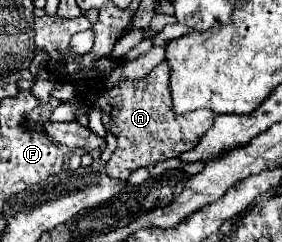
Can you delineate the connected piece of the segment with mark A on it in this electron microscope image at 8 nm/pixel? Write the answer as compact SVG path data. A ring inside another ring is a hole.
M163 62L143 80L127 80L111 90L105 90L103 80L97 76L89 74L89 78L85 78L89 90L81 96L81 100L87 100L91 106L103 108L103 126L107 128L107 132L113 132L117 136L117 150L111 154L111 162L107 162L107 172L113 178L129 178L129 174L141 166L149 166L153 162L181 156L183 152L193 150L201 136L213 126L215 114L207 109L185 114L171 112L167 68L167 62ZM93 96L105 96L105 100L91 100Z

